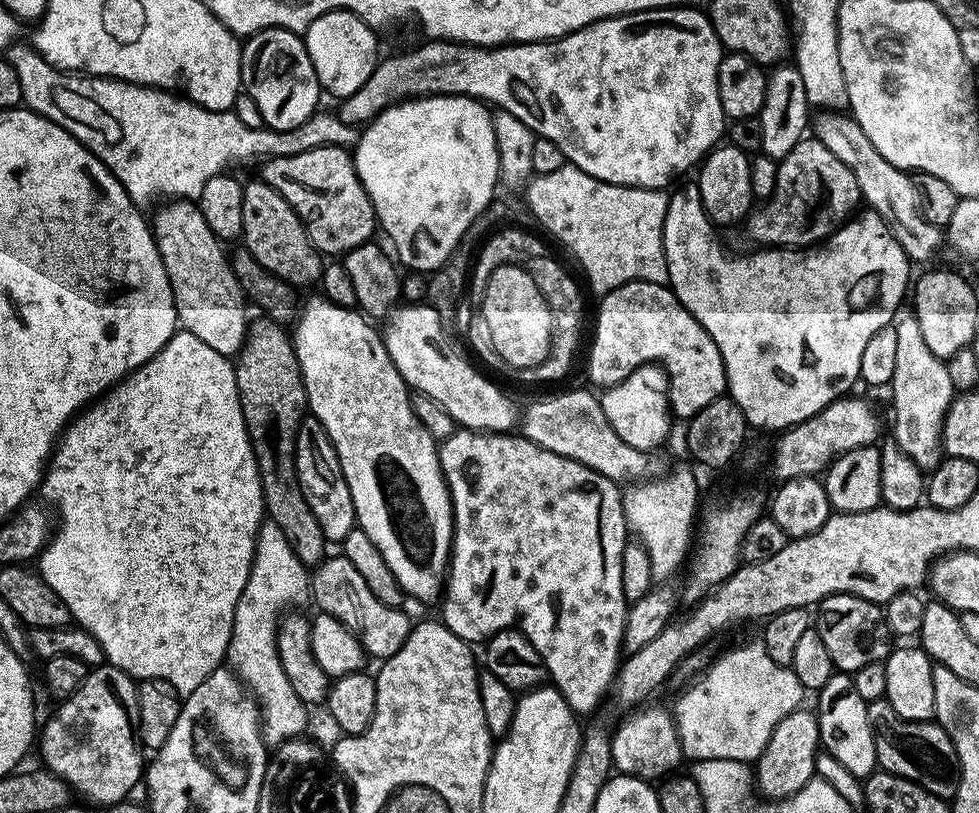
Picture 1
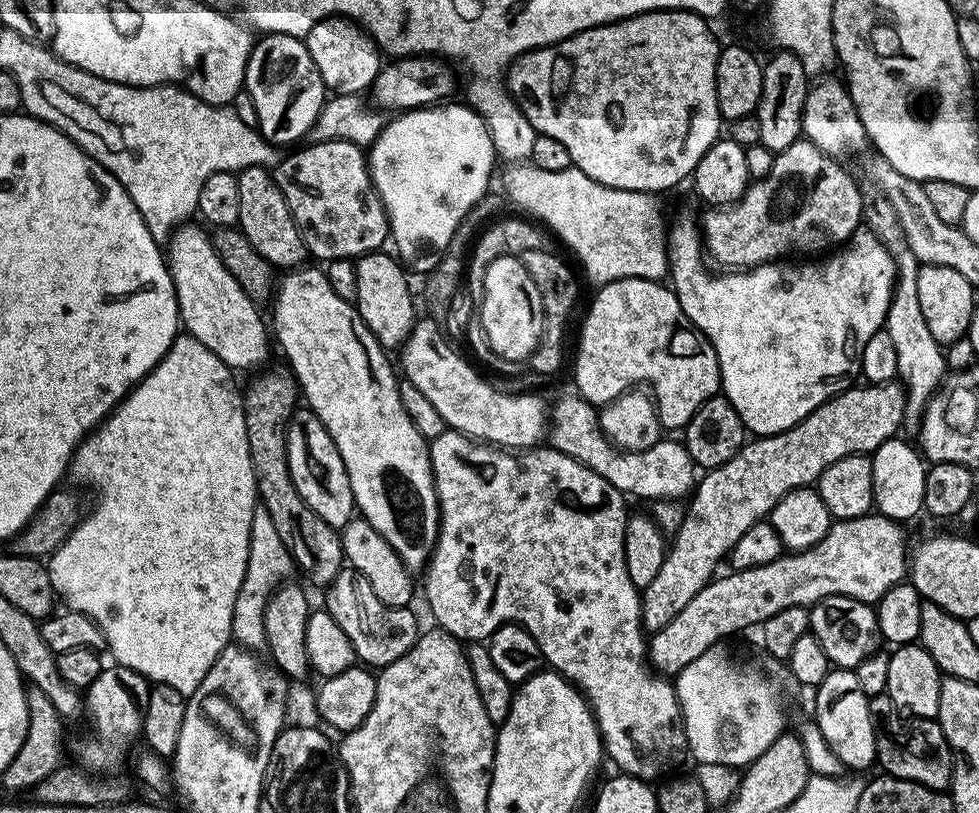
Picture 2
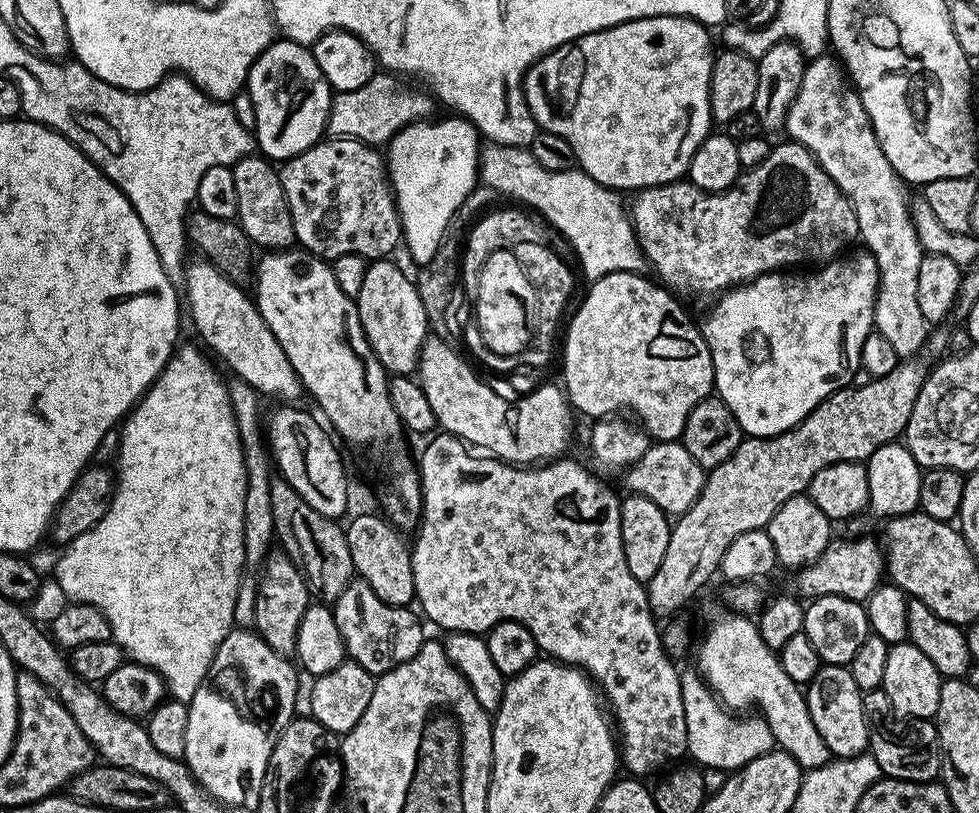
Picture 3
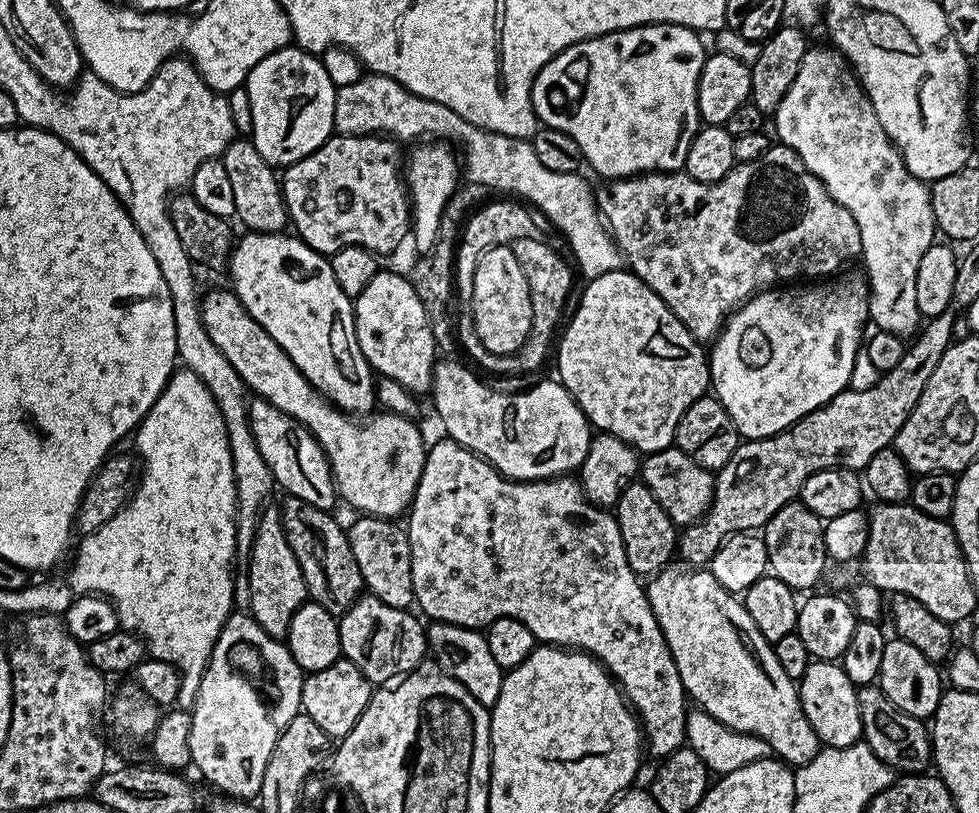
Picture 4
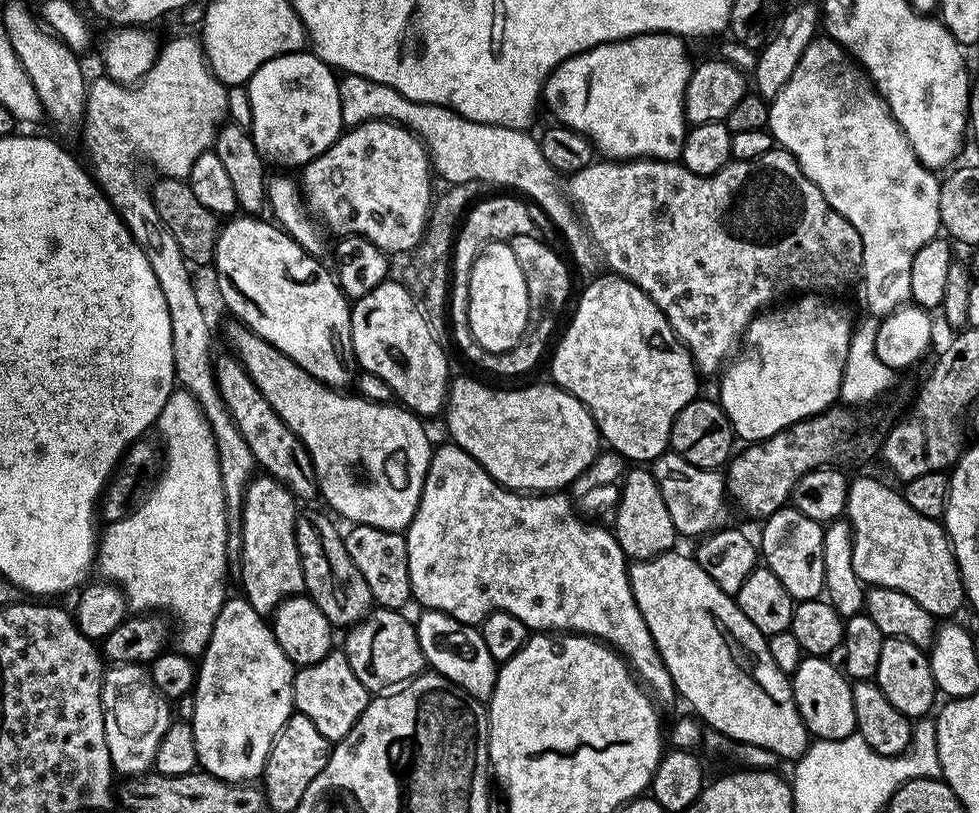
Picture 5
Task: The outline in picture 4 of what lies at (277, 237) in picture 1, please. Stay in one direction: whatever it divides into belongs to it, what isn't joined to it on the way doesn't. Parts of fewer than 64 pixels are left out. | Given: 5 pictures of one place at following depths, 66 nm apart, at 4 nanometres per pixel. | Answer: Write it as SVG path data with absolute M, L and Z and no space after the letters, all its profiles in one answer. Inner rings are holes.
M248 138L233 140L222 159L226 166L226 175L232 183L235 219L241 220L248 232L283 233L289 227L290 221L288 208L284 204L282 180L277 169L268 164L262 154L258 154L258 150Z

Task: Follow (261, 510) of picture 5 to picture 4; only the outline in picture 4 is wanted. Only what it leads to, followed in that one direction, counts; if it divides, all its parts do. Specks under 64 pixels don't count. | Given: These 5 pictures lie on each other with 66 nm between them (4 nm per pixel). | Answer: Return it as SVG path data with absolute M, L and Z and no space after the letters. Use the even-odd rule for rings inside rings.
M265 507L260 513L252 553L246 557L250 582L250 598L246 608L254 622L258 622L258 626L262 626L266 634L270 634L270 638L284 640L290 630L291 619L309 599L309 593L303 568L299 565L281 524L281 509L272 507Z

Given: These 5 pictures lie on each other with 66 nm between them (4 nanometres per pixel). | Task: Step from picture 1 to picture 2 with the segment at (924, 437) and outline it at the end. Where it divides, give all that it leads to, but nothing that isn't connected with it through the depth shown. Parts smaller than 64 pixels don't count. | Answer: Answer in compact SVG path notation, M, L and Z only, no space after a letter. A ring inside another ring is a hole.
M880 206L877 212L869 211L866 224L876 237L891 250L896 260L896 289L892 292L892 304L888 307L886 330L894 341L894 351L898 353L898 370L896 375L899 383L904 386L904 395L908 397L904 418L907 427L919 429L920 417L924 415L924 407L944 383L946 375L945 349L930 334L926 326L926 318L922 318L922 306L918 306L918 274L920 269L914 254L908 248L908 243L900 235L900 227L896 224L896 215L887 206Z

